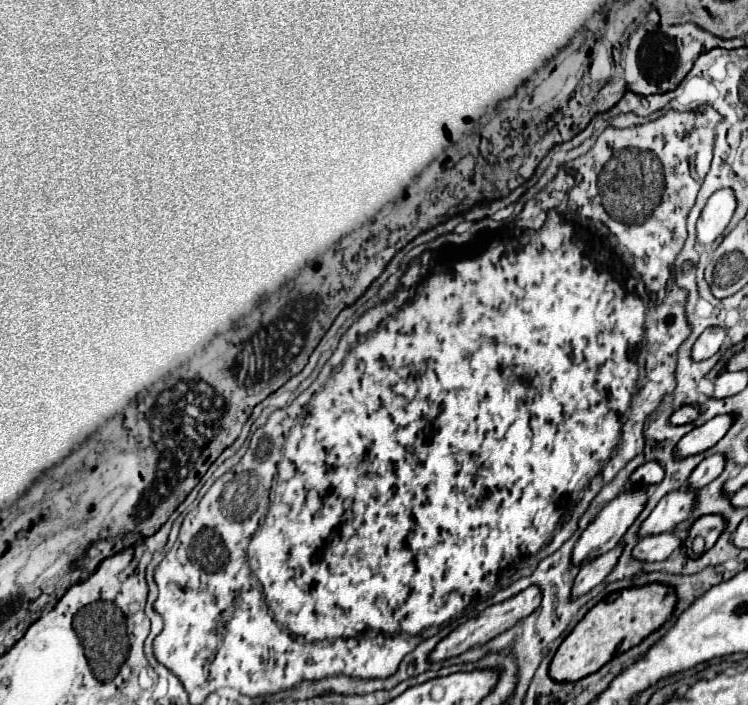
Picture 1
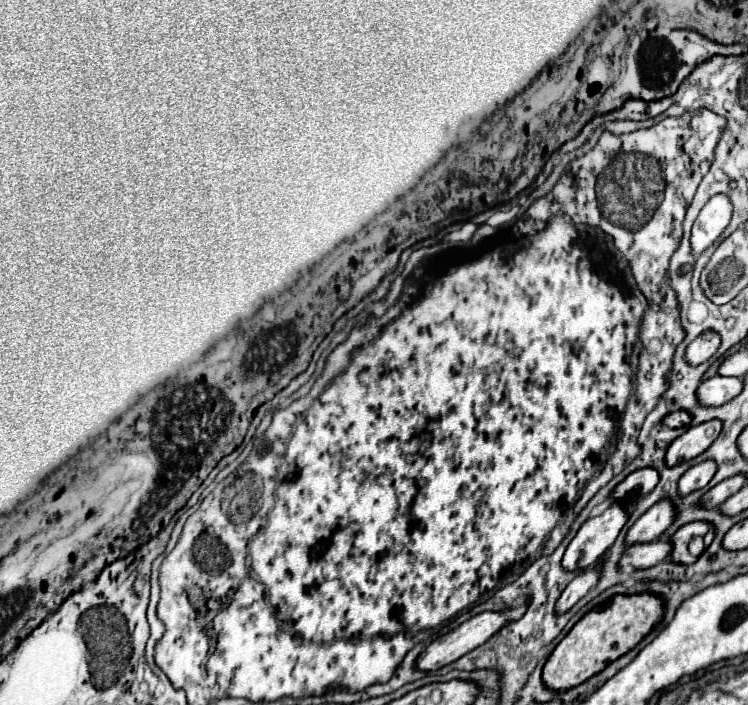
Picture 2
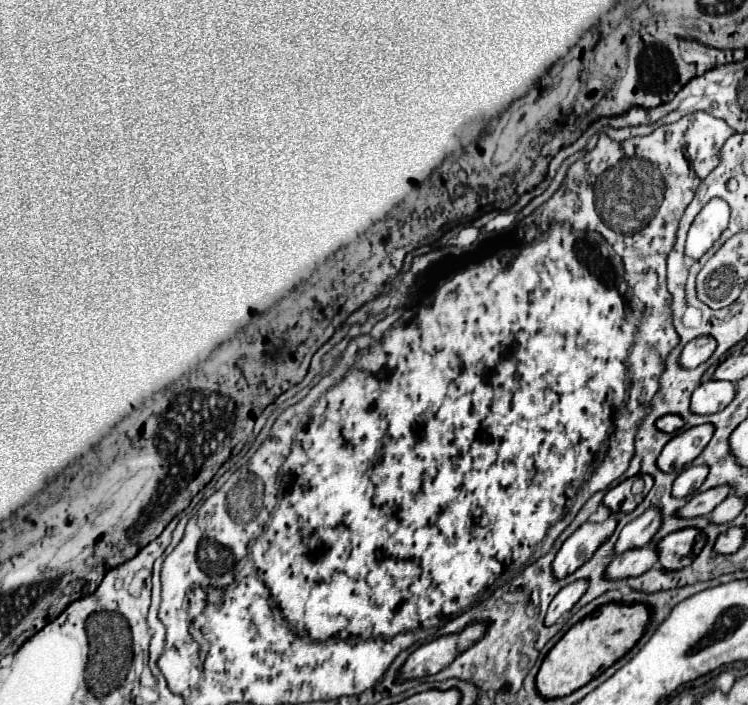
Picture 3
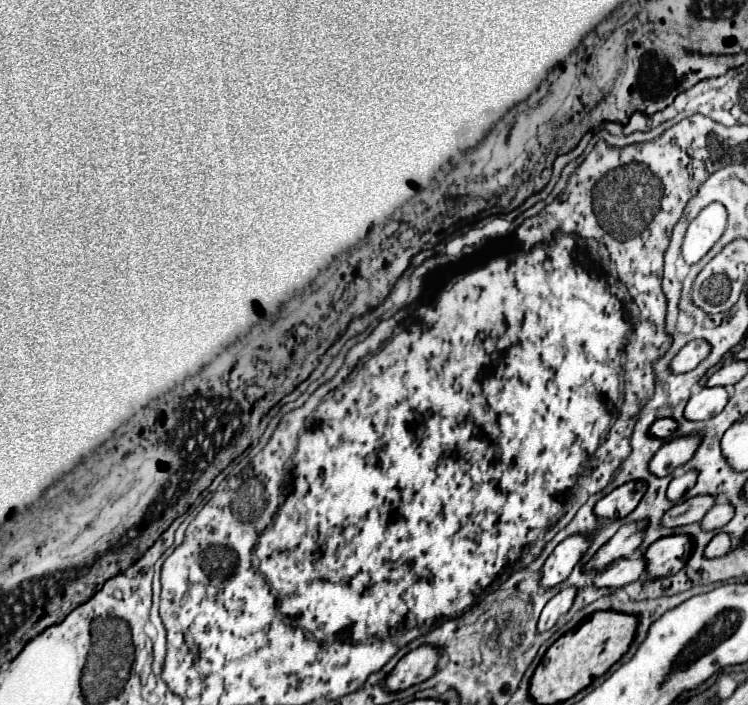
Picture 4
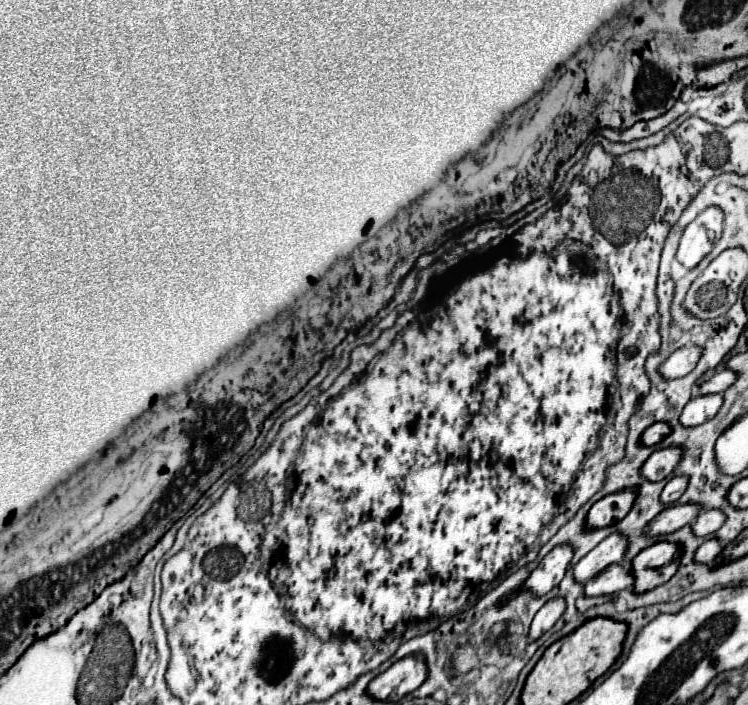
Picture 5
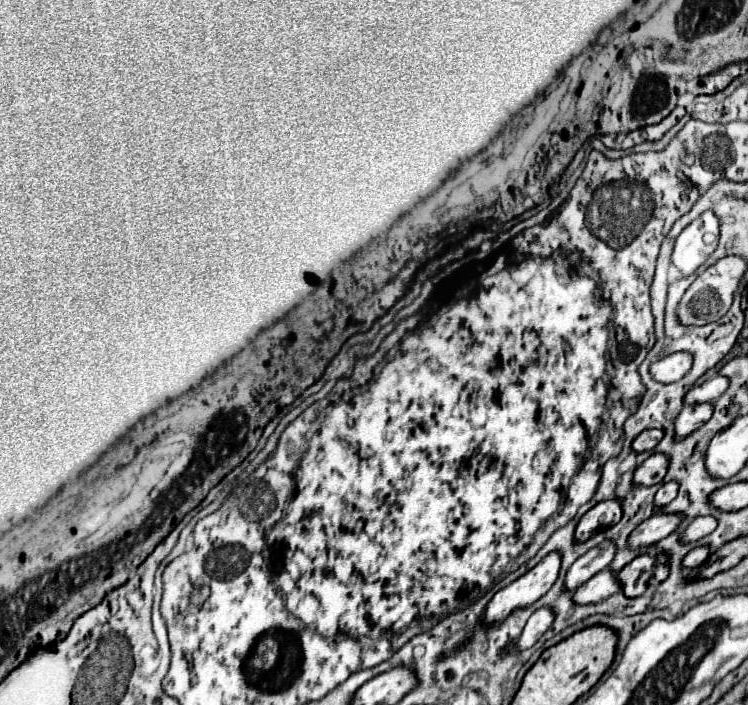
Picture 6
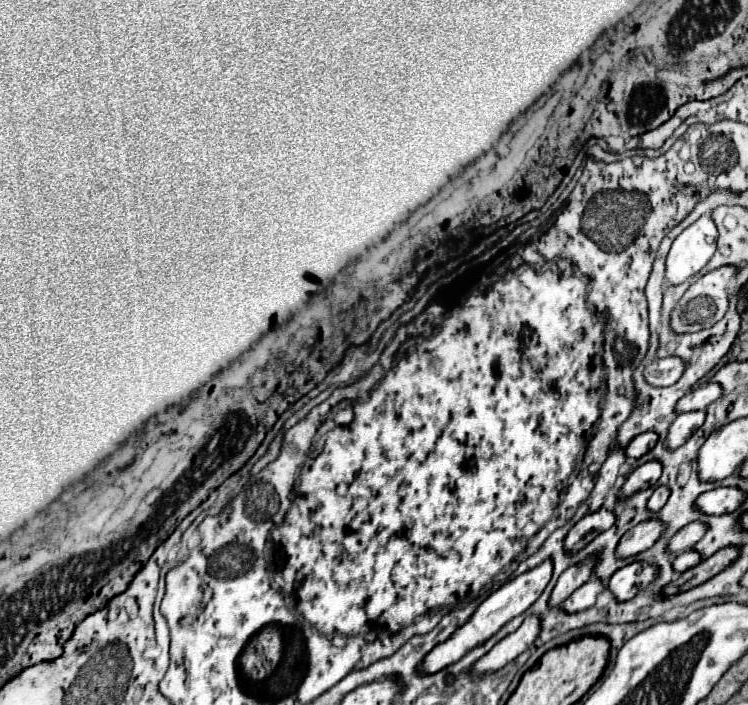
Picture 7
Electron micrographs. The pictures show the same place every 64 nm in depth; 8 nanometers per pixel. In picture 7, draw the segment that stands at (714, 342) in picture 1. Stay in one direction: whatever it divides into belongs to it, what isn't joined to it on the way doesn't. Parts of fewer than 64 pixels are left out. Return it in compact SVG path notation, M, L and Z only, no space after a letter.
M670 356L648 364L644 370L644 378L652 386L672 386L674 382L678 382L684 370L686 370L686 362L678 356Z

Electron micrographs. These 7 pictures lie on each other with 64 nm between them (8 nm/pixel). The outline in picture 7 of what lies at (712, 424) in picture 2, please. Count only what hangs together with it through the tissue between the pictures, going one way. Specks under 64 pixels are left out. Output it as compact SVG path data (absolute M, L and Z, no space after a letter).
M650 460L650 462L646 462L646 464L638 466L638 468L626 478L626 482L622 484L622 488L620 488L620 498L632 496L632 494L638 492L638 490L652 488L652 486L658 482L660 476L662 476L662 464L660 464L658 460Z

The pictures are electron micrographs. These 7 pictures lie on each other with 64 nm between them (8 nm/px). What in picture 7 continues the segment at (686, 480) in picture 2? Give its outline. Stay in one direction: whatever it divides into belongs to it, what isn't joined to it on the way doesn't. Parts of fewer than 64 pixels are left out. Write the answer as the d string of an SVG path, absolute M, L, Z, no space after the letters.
M658 486L648 500L648 510L658 512L668 502L668 498L670 498L670 488L668 486Z

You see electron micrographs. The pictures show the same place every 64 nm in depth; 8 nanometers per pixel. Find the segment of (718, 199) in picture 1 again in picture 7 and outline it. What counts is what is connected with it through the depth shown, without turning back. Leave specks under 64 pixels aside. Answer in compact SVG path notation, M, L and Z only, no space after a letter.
M710 214L700 216L672 244L666 258L666 282L680 284L698 274L716 252L716 224Z

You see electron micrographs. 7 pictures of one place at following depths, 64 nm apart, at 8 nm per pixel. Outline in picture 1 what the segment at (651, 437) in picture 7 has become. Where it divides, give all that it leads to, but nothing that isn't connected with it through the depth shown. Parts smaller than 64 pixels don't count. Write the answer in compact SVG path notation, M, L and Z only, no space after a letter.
M686 404L686 406L678 408L678 410L672 414L670 422L672 422L672 424L690 424L690 422L694 422L700 414L702 414L702 412L700 412L698 406L690 406L690 404Z

